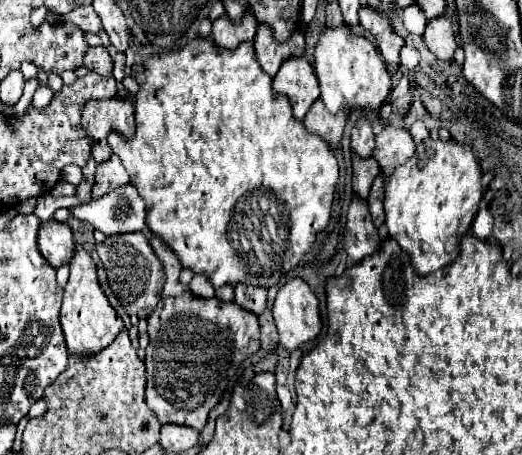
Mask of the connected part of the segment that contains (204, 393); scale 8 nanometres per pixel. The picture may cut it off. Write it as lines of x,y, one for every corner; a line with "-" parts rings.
147,235
155,255
159,257
167,283
155,311
149,315
147,345
147,391
145,399
161,423
179,423
203,429
211,409
223,399
229,383
241,373
241,363
259,351
259,317
243,311
235,301
225,303
217,297
203,299
191,293
179,281
179,259
155,239

